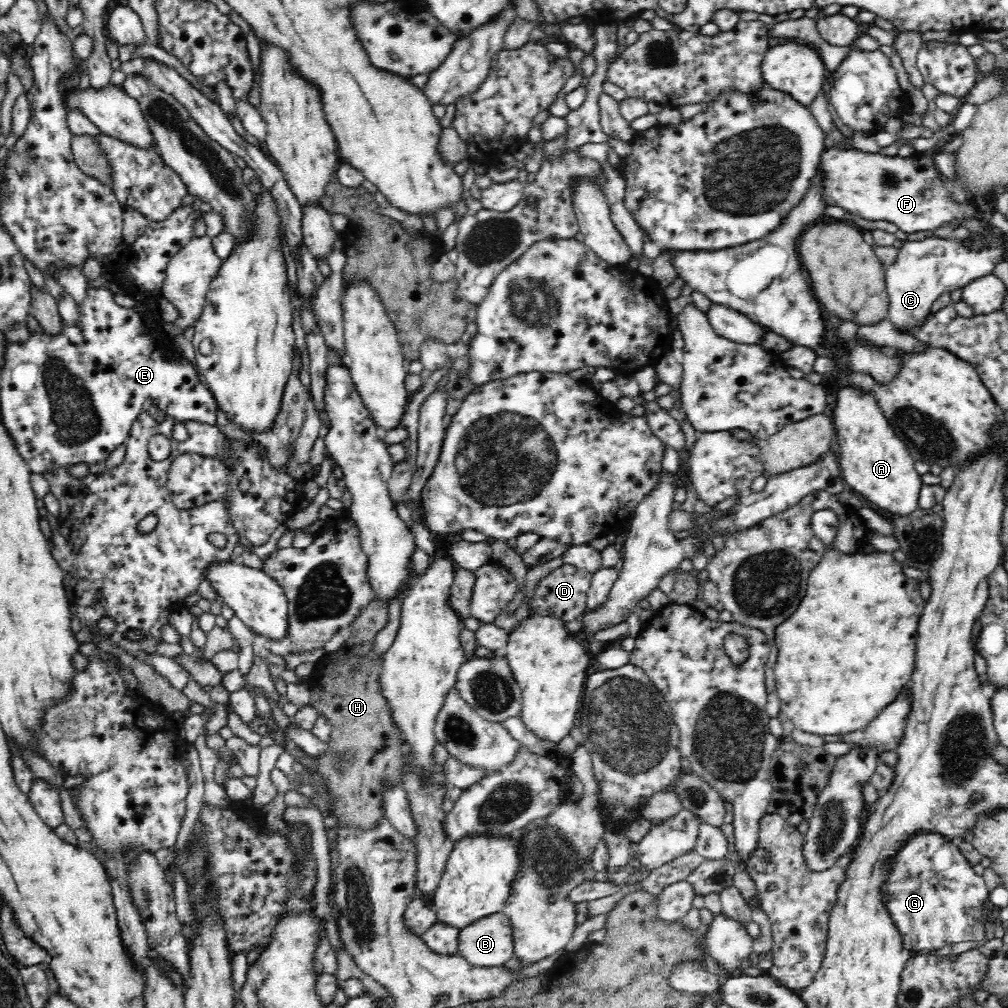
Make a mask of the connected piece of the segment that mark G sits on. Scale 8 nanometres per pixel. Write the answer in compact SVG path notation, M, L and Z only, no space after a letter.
M916 830L894 852L893 865L886 882L882 882L882 902L886 912L898 929L899 940L904 949L912 953L938 950L956 942L978 942L988 936L983 920L987 911L984 902L989 897L989 885L978 876L970 862L960 853L958 842L952 841L941 831Z

